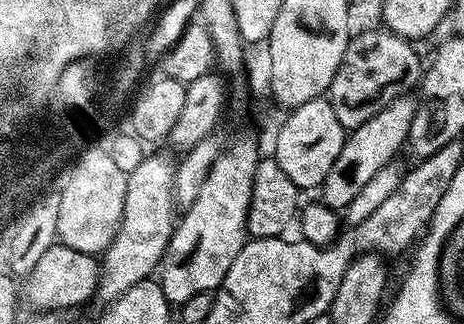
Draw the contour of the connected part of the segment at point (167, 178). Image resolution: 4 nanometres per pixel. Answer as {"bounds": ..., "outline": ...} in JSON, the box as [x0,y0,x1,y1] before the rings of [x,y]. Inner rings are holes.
{"bounds":[97,156,177,306],"outline":[[[147,156],[135,169],[127,172],[123,216],[111,245],[101,256],[97,300],[99,298],[103,306],[112,304],[129,290],[129,286],[148,279],[158,269],[177,223],[174,186],[175,164],[163,156]]]}

